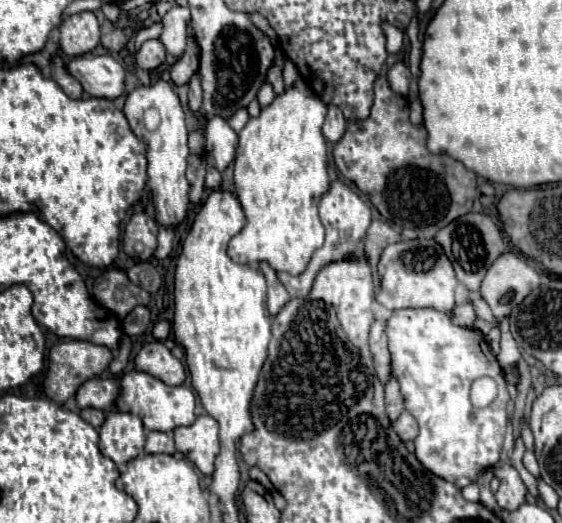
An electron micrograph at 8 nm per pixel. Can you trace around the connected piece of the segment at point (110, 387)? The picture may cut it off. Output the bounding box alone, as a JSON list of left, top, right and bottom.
[77,379,119,409]

